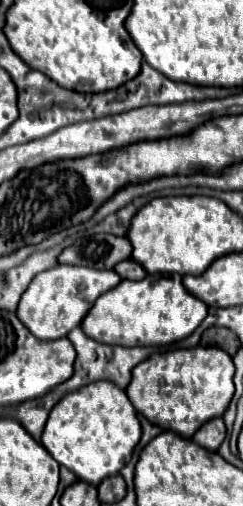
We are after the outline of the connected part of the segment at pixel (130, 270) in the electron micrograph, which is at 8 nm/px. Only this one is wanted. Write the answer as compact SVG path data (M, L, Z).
M126 259L124 263L118 263L118 265L114 267L114 271L116 271L122 279L136 279L136 281L148 275L146 269L144 269L140 263L134 263L132 259Z

